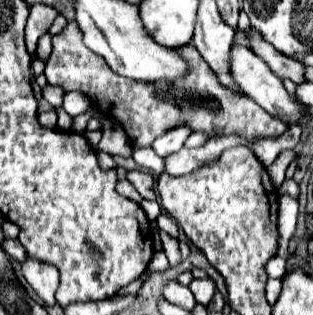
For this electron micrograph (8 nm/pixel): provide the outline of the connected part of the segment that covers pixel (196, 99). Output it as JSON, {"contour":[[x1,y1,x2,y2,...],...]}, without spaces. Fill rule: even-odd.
{"contour":[[69,21,67,27,53,37,53,53,45,65,45,77,49,85,59,85,63,91,81,91,93,105,103,113,109,113,129,135,135,147,151,147,151,143,181,125,187,125,191,131,201,131,207,137,221,135,239,135,249,141,257,139,275,139,287,131,287,123,269,115,263,107,251,101,245,95,239,95,219,83,217,73,207,65,193,43,173,49,189,67,189,71,173,81,157,83,139,83,115,73,103,57,95,55,83,43,83,31,77,21]]}

